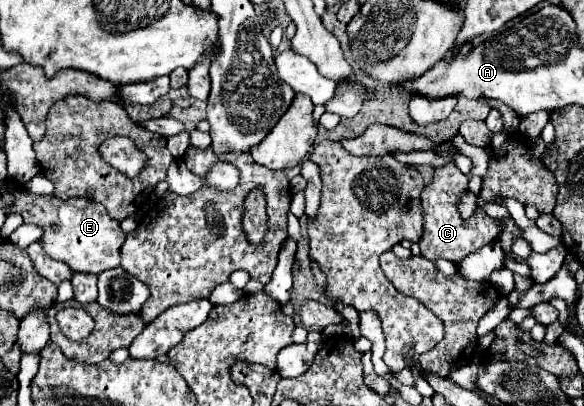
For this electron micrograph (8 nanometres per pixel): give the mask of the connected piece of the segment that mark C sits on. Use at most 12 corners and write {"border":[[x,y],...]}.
{"border":[[453,161],[423,189],[425,259],[459,261],[497,241],[483,207],[463,219],[469,175]]}

